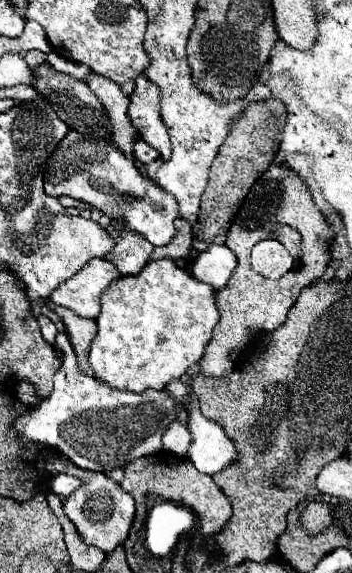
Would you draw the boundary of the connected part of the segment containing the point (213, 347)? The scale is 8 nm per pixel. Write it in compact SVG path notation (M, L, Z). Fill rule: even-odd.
M272 163L260 175L260 179L252 185L248 197L244 199L244 203L242 203L242 207L228 231L226 247L234 251L238 265L236 265L228 285L222 291L218 291L216 305L220 311L220 321L216 323L214 335L204 351L202 361L200 361L202 375L222 377L224 373L232 371L234 363L230 361L228 355L232 349L244 349L248 345L250 331L260 335L264 331L276 329L278 325L282 325L286 321L286 313L294 305L294 301L298 299L300 291L304 287L308 287L310 283L314 283L316 279L320 279L324 275L324 271L328 269L328 263L332 259L330 257L332 241L334 241L334 229L330 229L326 217L316 207L304 179L298 173L294 173L290 167ZM280 223L294 225L300 231L304 255L302 255L300 263L294 265L292 271L288 271L284 277L272 281L272 279L266 279L254 271L254 267L250 265L250 249L258 241L270 239L272 227L280 225Z

